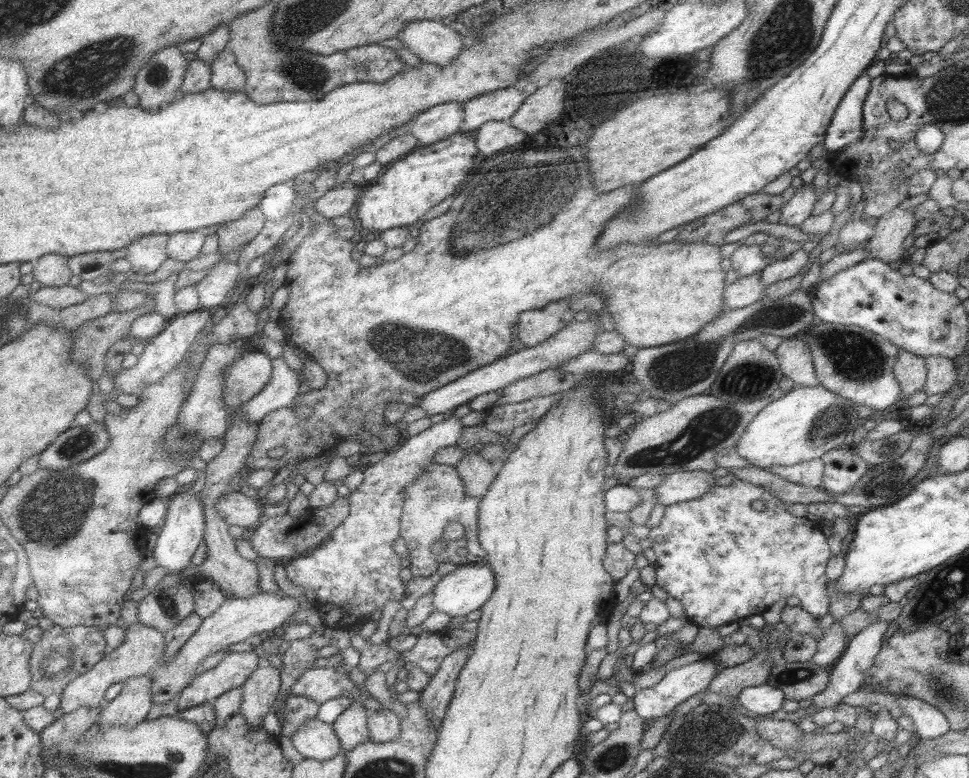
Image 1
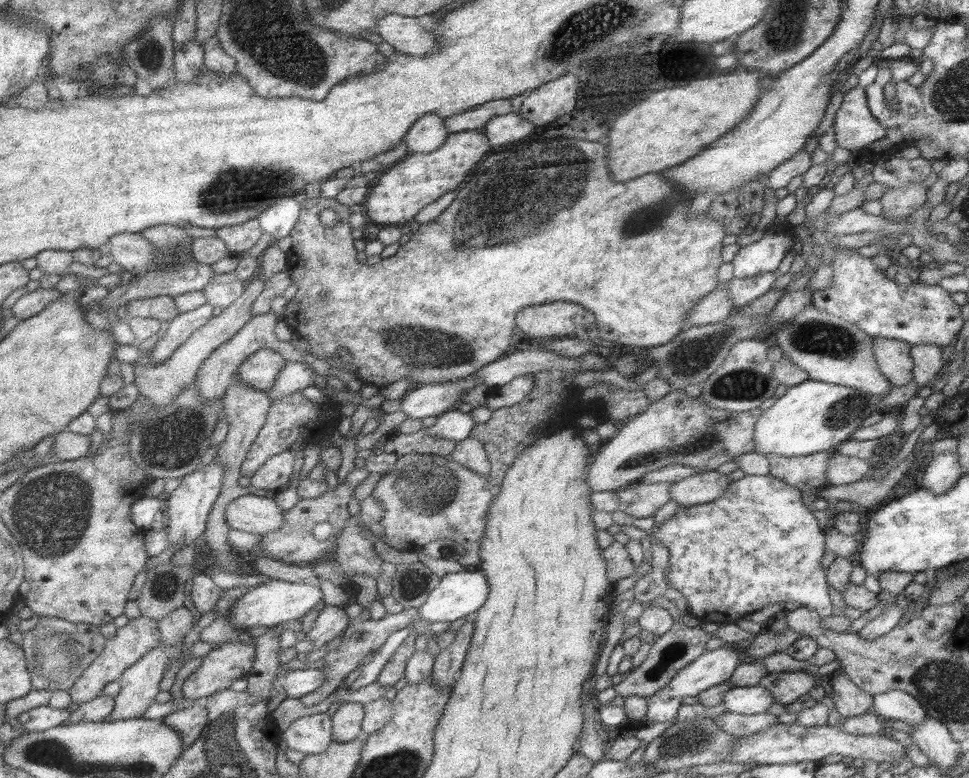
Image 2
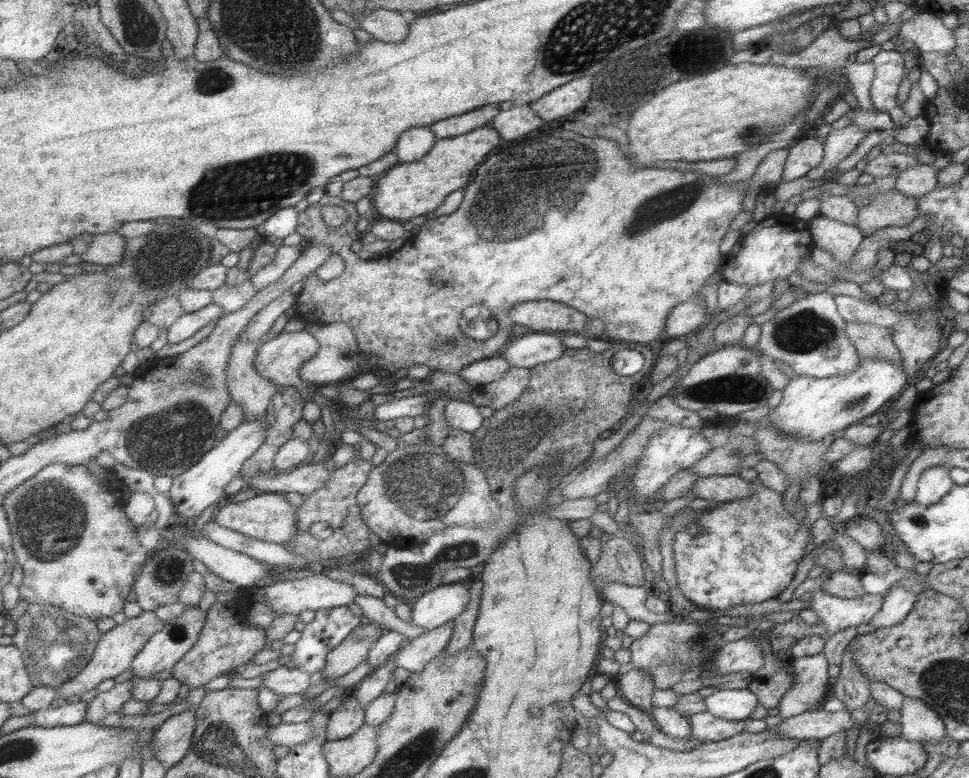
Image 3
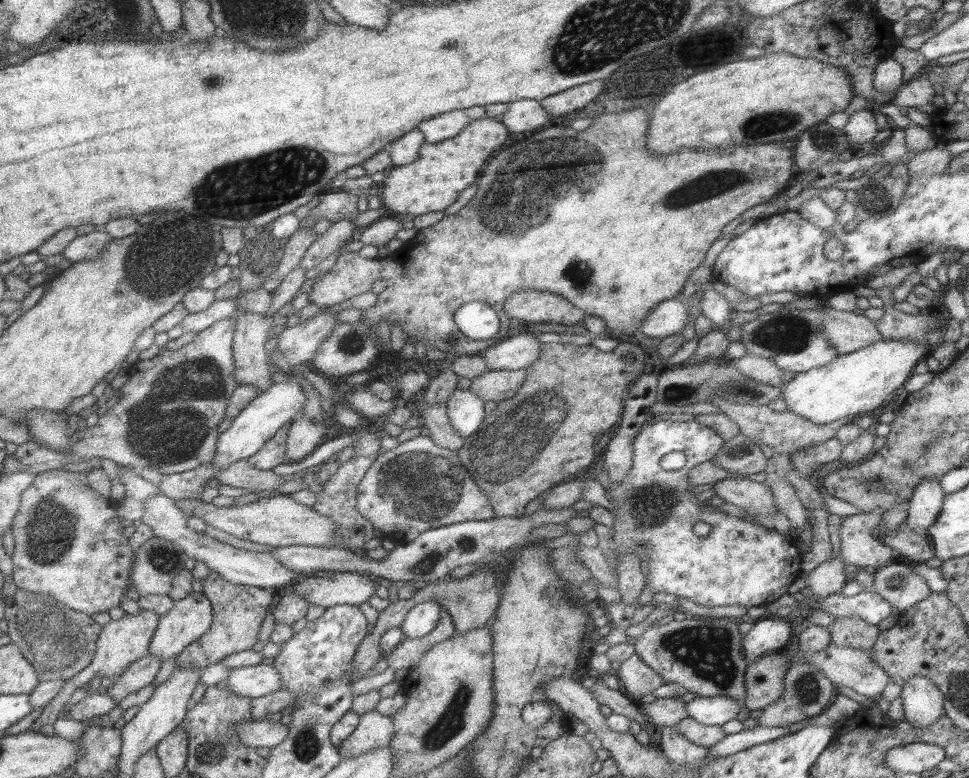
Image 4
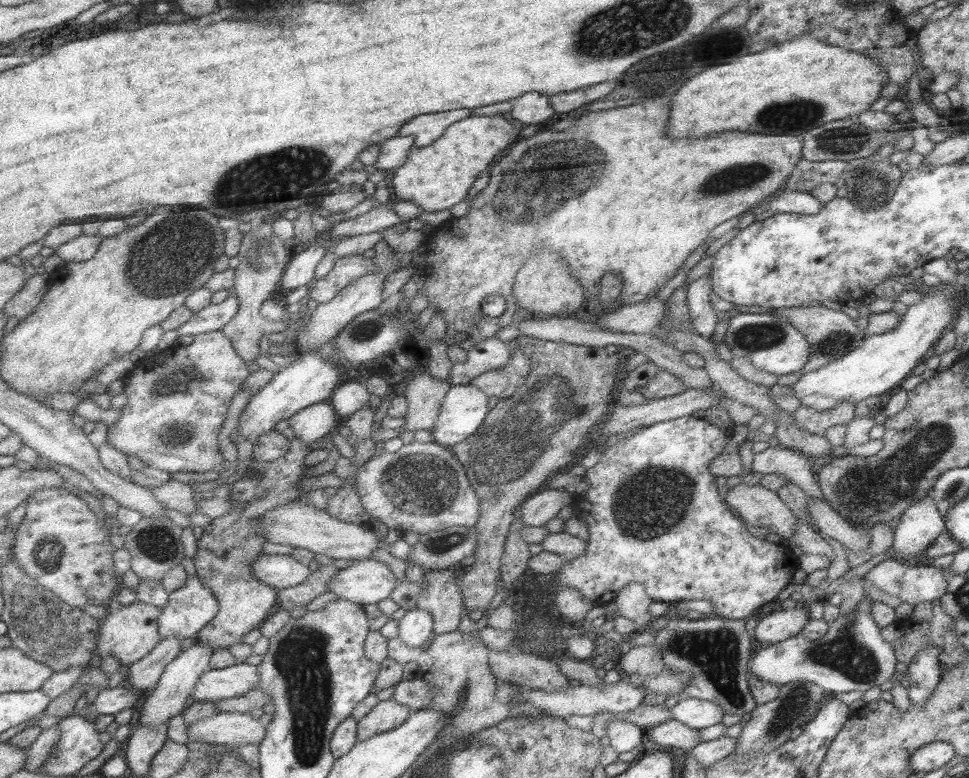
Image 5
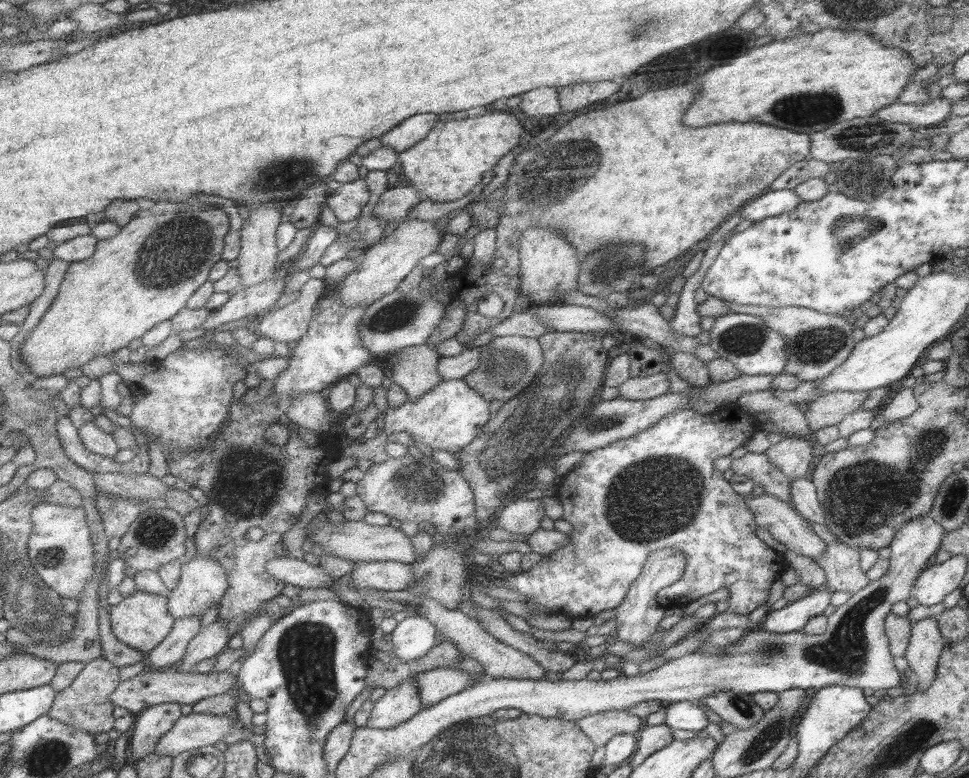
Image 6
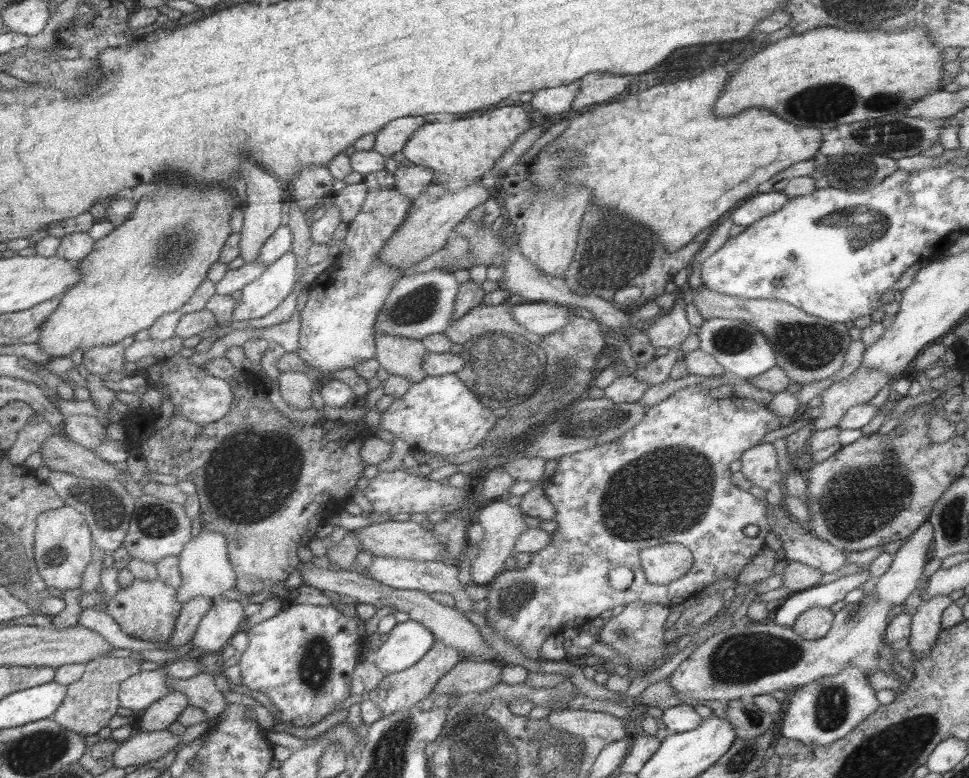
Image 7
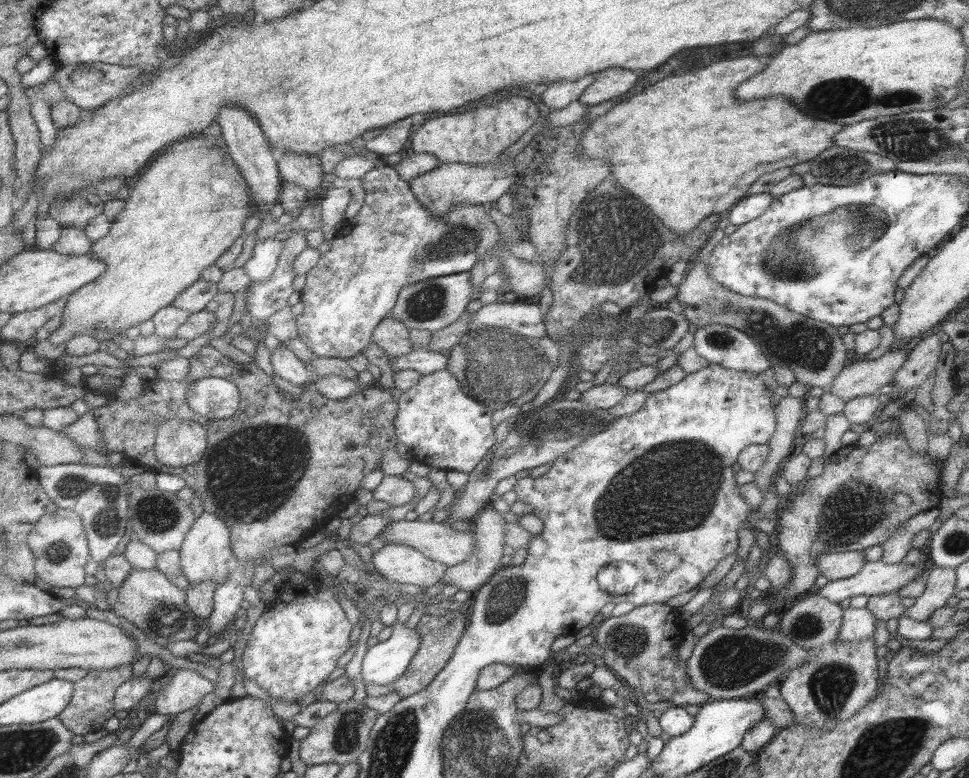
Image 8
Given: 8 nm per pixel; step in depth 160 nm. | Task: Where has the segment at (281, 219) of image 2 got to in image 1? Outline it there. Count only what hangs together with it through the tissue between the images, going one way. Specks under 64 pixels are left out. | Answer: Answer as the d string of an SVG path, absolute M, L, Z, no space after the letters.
M293 183L273 184L263 191L263 198L257 206L266 219L280 219L287 211L292 211L292 202L296 196Z

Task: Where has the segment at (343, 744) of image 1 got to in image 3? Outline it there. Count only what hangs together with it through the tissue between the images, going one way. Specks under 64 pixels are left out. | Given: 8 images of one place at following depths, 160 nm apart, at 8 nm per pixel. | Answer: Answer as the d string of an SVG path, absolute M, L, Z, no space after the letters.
M351 696L343 698L338 707L330 712L326 722L325 738L341 740L351 736L364 723L364 708Z

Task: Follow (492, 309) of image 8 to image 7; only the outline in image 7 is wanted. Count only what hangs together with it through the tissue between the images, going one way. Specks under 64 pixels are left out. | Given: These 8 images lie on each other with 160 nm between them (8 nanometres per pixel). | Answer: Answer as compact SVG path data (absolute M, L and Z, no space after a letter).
M523 301L510 305L513 318L529 332L545 337L563 328L570 320L570 310L555 303Z

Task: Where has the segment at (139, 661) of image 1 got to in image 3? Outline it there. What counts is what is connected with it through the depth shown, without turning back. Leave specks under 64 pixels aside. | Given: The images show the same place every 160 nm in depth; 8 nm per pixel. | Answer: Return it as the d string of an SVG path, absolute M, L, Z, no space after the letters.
M142 611L136 618L124 620L122 624L115 625L109 631L100 635L91 658L86 665L71 679L63 682L58 688L56 697L52 700L51 707L63 706L66 702L64 698L71 695L82 695L96 688L97 684L106 678L115 678L117 674L125 672L131 666L131 661L135 654L143 648L148 638L163 628L164 623L156 618L154 612Z

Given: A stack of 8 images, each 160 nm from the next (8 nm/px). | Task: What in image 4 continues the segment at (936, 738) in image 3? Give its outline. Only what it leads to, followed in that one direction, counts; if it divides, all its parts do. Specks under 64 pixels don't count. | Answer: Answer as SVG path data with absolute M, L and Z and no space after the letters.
M912 676L901 687L903 716L910 725L927 728L943 714L943 695L930 680Z

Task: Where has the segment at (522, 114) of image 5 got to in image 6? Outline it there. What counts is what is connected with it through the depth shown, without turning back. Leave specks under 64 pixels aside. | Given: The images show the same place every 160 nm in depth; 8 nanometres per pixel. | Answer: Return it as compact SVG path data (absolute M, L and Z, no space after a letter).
M552 86L533 88L520 96L518 107L521 113L527 116L553 116L562 112L558 103L557 88Z

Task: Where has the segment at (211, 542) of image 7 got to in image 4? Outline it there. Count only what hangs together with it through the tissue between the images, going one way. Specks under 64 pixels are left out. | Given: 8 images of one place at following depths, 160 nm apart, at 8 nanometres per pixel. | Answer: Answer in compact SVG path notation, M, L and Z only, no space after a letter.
M193 591L185 598L173 602L169 613L160 616L155 632L151 637L147 652L156 656L160 662L177 656L188 644L197 640L210 627L212 621L212 607L205 596Z

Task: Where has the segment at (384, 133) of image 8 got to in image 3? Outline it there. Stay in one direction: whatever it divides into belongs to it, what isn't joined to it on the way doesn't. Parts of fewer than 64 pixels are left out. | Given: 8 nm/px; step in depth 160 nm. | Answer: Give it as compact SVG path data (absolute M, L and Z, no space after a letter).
M491 103L455 117L439 120L427 127L437 139L459 136L475 128L489 126L498 112L497 103Z

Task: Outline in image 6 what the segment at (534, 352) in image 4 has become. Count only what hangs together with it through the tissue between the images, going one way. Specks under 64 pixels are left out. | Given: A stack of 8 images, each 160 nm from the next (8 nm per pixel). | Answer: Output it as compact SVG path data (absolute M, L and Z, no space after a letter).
M464 347L457 356L439 356L437 370L444 380L463 379L479 366L481 357L482 350L479 347Z

